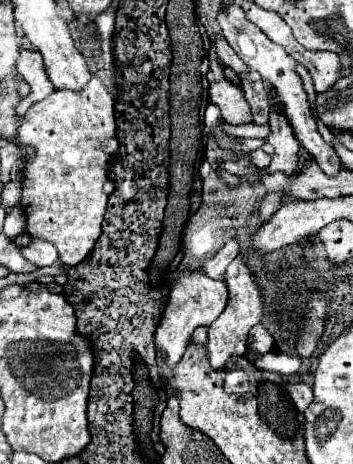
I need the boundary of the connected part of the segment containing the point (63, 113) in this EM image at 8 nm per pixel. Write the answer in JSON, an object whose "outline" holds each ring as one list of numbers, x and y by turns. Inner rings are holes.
{"outline":[[92,77,82,91,54,91,38,101,28,109,26,119,18,129,18,141,34,149,34,157,26,161,22,173,20,199,20,209,24,209,28,221,28,233,34,239,52,243,60,253,60,261,70,267,78,265,102,235,102,219,108,209,108,195,102,187,108,181,108,171,114,161,114,153,106,151,106,141,114,139,114,133,114,99,98,77]]}

